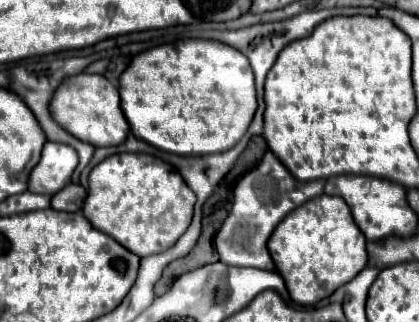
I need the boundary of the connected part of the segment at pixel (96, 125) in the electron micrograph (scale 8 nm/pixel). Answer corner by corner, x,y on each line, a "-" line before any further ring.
82,73
76,77
64,79
64,83
56,89
56,93
50,101
50,111
52,111
52,117
66,131
70,131
74,137
78,137
86,143
92,143
94,147
118,145
130,133
130,125
120,107
118,89
102,75

